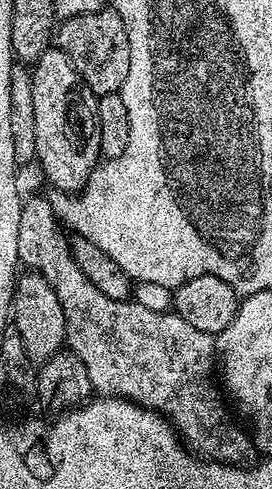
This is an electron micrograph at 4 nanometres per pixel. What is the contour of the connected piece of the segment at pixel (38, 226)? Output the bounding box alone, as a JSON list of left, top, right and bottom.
[16,195,256,466]

